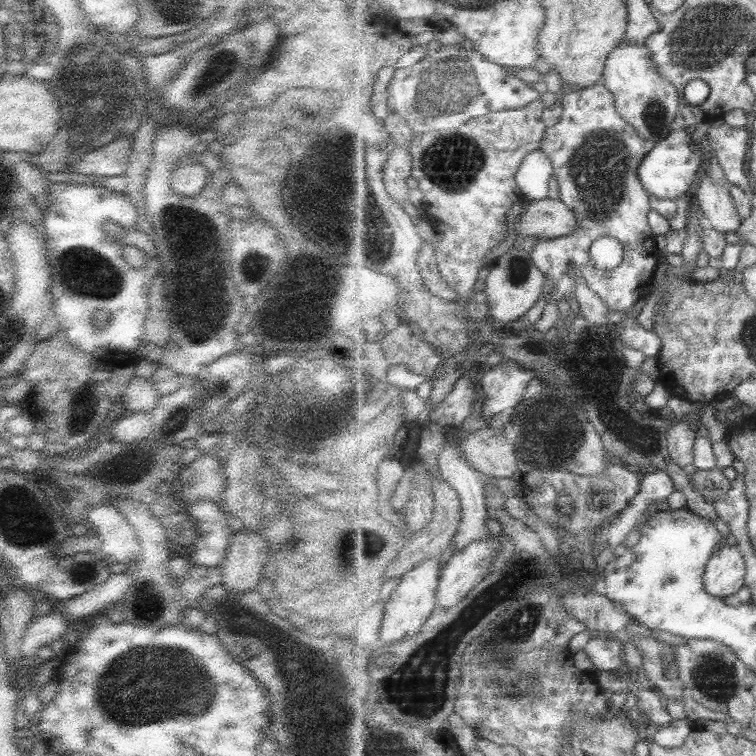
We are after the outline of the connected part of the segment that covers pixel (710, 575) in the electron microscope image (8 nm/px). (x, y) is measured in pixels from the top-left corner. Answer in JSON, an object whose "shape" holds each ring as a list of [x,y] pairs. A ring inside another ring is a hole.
{"shape":[[[724,543],[707,564],[704,582],[713,595],[724,599],[747,586],[747,574],[744,551],[739,545]]]}

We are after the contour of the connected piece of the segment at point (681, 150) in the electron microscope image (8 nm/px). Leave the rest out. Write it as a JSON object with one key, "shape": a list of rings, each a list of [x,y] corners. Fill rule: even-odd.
{"shape":[[[674,128],[671,136],[657,143],[655,150],[652,150],[652,153],[644,160],[639,175],[644,187],[651,192],[653,198],[678,200],[687,198],[687,190],[692,188],[692,184],[698,178],[698,170],[703,171],[706,162],[705,152],[699,144],[694,142],[687,128]]]}

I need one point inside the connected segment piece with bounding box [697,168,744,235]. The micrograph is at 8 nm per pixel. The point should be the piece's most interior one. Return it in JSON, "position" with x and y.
{"position":[716,200]}

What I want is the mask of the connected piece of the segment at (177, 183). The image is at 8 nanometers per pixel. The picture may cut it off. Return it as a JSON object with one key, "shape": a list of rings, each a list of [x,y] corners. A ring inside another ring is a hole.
{"shape":[[[199,162],[177,166],[172,178],[172,189],[180,196],[190,198],[207,189],[208,168]]]}

